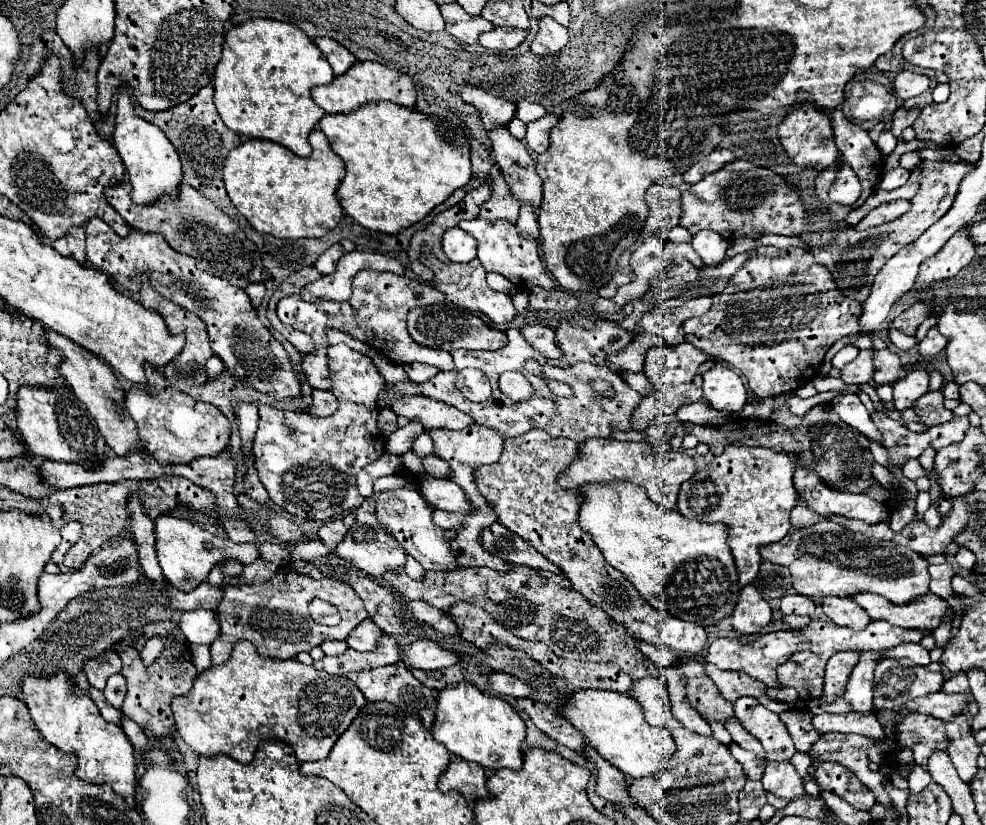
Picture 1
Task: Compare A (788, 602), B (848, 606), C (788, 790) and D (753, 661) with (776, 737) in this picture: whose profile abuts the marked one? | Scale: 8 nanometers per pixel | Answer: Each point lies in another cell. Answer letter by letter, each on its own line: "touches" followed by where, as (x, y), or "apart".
A: apart
B: apart
C: touches (778, 761)
D: apart

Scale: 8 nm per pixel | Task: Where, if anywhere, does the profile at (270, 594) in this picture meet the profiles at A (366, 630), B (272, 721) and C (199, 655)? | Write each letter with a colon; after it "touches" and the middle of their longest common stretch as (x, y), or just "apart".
A: touches (354, 627)
B: touches (256, 650)
C: touches (210, 655)

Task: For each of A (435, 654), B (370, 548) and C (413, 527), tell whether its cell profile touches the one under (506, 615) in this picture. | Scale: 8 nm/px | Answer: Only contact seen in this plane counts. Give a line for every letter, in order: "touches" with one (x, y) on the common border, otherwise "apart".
A: apart
B: touches (389, 570)
C: touches (442, 571)

